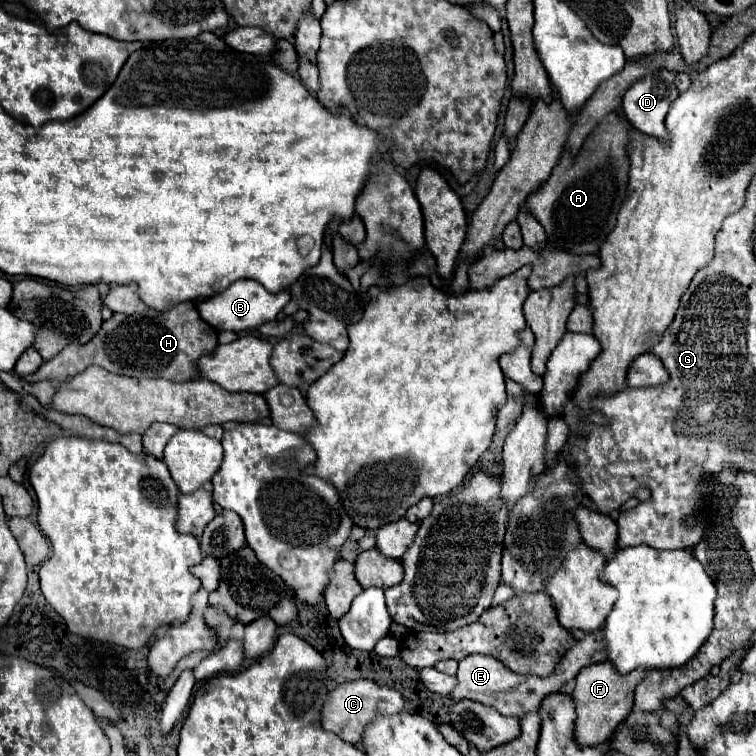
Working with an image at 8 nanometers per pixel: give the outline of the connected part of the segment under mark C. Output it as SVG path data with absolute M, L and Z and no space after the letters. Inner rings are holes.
M352 680L338 684L330 690L330 696L326 698L326 704L322 708L322 728L328 732L334 732L344 742L350 742L354 746L362 746L362 730L368 722L372 722L380 714L398 714L404 708L404 698L386 686L378 686L372 680Z

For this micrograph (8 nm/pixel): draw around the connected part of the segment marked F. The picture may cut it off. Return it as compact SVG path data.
M608 662L592 664L592 666L582 668L582 672L578 672L576 684L574 684L574 690L572 690L570 696L572 696L574 706L576 706L574 738L576 738L576 744L580 748L598 746L598 744L608 742L608 738L612 738L612 734L618 728L618 724L632 712L634 688L638 686L638 682L644 676L646 676L646 670L642 670L642 668L622 676Z

